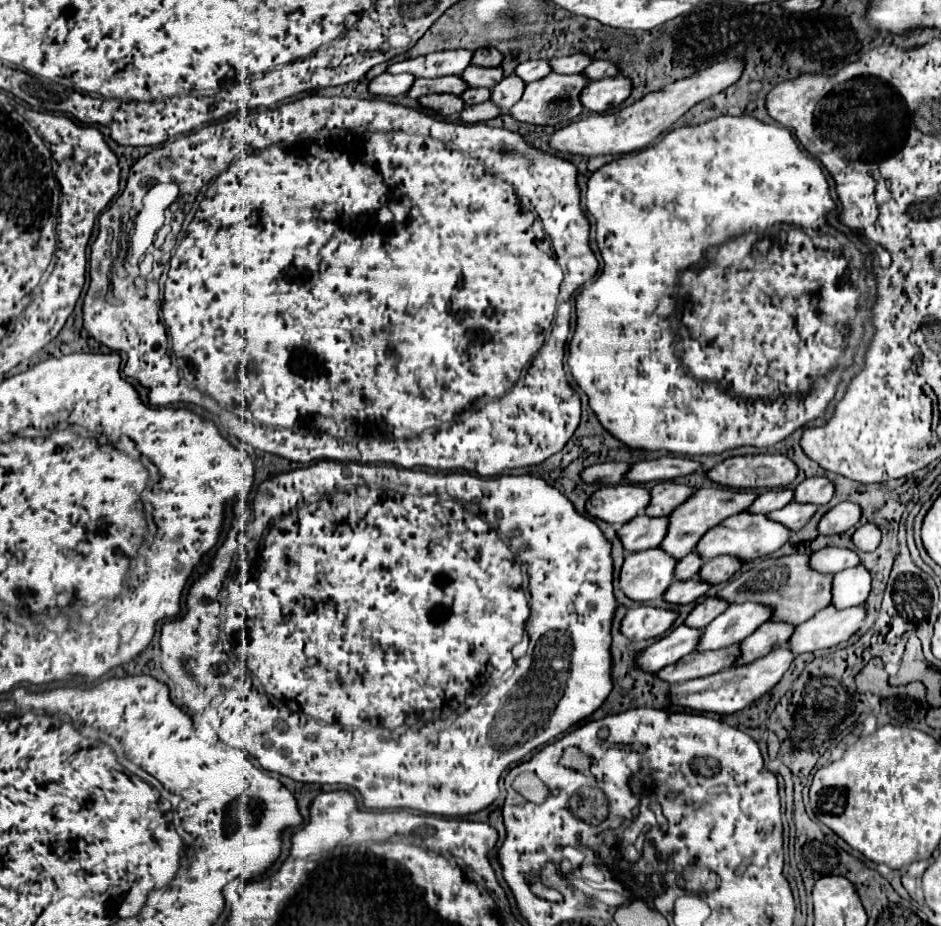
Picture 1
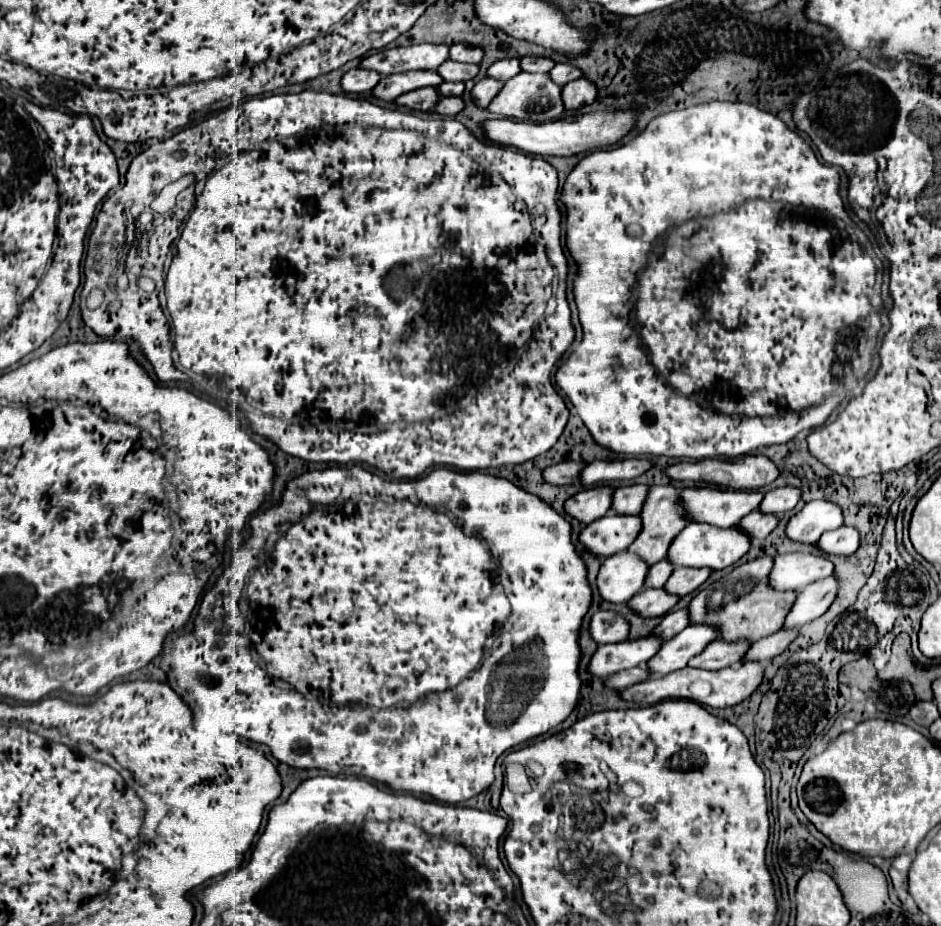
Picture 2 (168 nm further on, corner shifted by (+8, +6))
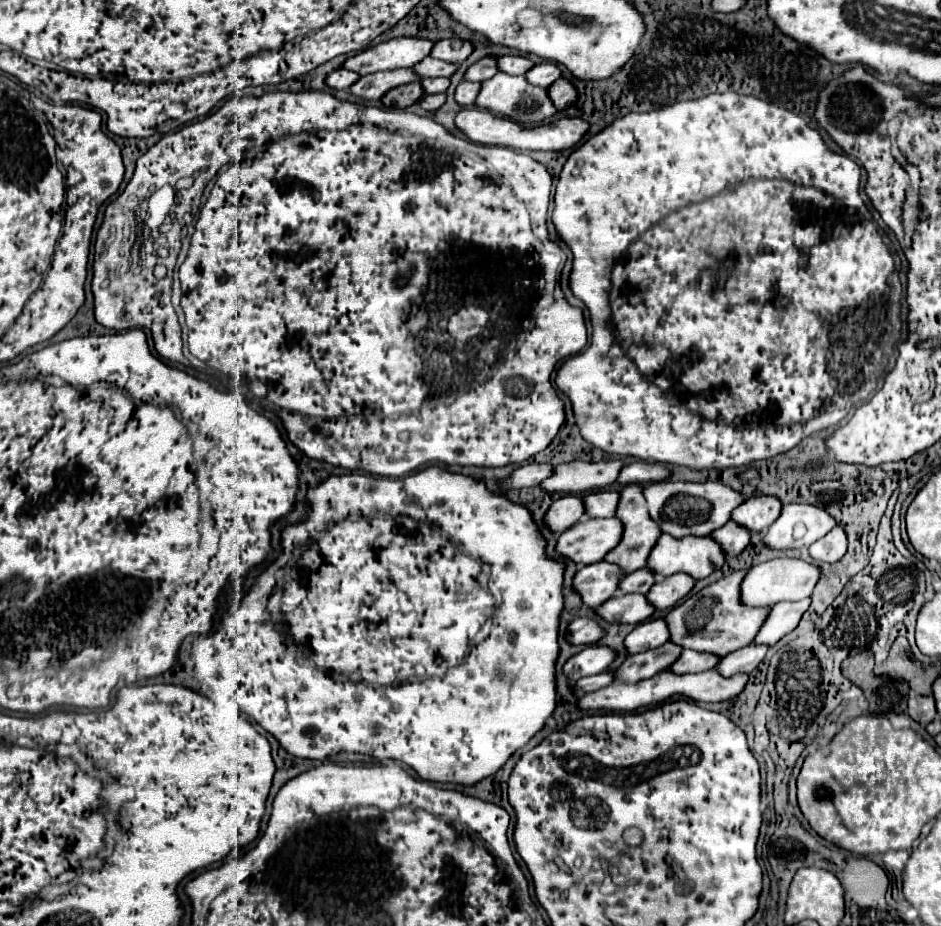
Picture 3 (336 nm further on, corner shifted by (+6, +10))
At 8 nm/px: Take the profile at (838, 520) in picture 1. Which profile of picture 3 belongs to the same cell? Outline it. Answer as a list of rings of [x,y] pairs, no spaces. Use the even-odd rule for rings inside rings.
[[[785,504],[779,518],[769,526],[763,544],[769,550],[791,550],[811,546],[835,528],[833,516],[811,504]]]

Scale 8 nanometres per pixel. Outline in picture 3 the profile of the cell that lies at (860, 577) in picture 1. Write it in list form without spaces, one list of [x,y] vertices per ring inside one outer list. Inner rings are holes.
[[[809,598],[799,600],[799,602],[779,602],[769,610],[769,618],[765,618],[765,624],[757,632],[757,638],[753,644],[765,644],[773,646],[779,638],[789,634],[791,630],[797,628],[803,612],[809,608]]]

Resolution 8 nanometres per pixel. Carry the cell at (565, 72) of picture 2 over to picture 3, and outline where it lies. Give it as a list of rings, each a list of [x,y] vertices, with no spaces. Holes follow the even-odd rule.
[[[541,62],[541,64],[535,64],[527,74],[525,74],[525,80],[533,86],[541,86],[541,88],[549,88],[557,78],[561,76],[561,70],[551,64],[551,62]]]

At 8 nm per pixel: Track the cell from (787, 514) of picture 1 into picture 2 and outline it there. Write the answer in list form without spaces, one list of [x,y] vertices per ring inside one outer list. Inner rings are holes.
[[[753,510],[751,514],[747,514],[739,526],[741,530],[747,530],[749,536],[753,536],[755,540],[765,538],[767,534],[771,534],[779,524],[779,516],[771,516],[771,514],[759,514],[759,510]]]

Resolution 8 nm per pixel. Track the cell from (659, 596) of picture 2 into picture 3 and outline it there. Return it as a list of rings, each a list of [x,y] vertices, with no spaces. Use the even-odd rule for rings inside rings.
[[[625,594],[619,598],[609,598],[597,608],[597,616],[605,622],[621,622],[621,624],[641,624],[645,622],[655,608],[645,600],[643,594]]]

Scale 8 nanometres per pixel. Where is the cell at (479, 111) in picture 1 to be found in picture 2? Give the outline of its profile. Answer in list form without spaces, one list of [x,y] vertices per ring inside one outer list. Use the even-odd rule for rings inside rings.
[[[455,96],[441,98],[441,100],[437,102],[437,106],[435,106],[435,110],[437,110],[439,114],[445,114],[445,116],[455,116],[455,114],[459,114],[463,108],[465,108],[463,98],[455,98]]]

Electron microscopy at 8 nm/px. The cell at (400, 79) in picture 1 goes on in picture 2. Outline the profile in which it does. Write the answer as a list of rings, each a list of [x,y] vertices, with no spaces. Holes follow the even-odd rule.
[[[355,68],[355,70],[349,70],[341,78],[341,88],[347,94],[367,94],[367,92],[371,92],[379,84],[379,80],[381,80],[379,74],[375,74],[371,70]]]

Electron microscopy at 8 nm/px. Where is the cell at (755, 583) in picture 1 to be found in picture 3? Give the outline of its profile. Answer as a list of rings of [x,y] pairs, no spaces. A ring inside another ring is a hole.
[[[733,572],[711,586],[703,588],[701,592],[693,594],[691,598],[683,600],[679,606],[671,608],[663,618],[669,622],[669,632],[671,632],[671,642],[697,650],[697,652],[711,652],[717,654],[719,658],[731,654],[733,650],[739,650],[743,646],[749,646],[759,632],[761,624],[765,622],[769,608],[749,608],[741,604],[739,598],[739,586],[743,580],[745,572]]]

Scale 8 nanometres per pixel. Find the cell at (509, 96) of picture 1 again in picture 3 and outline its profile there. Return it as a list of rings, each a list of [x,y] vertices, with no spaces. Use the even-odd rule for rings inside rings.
[[[467,80],[461,82],[455,88],[455,102],[461,106],[473,106],[479,88],[481,88],[481,84],[477,84],[477,82],[467,82]]]

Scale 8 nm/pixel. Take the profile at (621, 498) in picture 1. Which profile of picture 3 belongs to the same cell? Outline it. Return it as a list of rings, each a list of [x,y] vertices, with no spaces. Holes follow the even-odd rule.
[[[569,494],[569,496],[563,496],[563,498],[555,500],[549,506],[549,510],[543,516],[543,522],[547,524],[547,528],[553,534],[559,536],[563,530],[567,530],[573,524],[577,524],[583,516],[585,516],[585,508],[583,508],[581,498]]]

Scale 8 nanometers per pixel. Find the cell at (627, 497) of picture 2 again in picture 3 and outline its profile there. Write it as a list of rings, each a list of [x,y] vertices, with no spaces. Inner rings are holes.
[[[603,490],[595,494],[587,494],[581,500],[585,500],[585,514],[589,518],[613,518],[617,508],[619,494],[615,490]]]

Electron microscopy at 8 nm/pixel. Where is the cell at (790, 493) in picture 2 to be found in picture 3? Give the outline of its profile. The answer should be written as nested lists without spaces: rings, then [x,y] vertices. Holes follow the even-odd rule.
[[[753,496],[747,498],[737,510],[733,510],[733,522],[747,528],[749,532],[763,534],[779,516],[781,502],[773,496]]]

